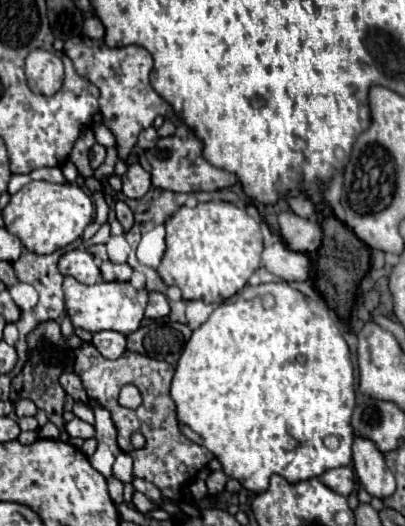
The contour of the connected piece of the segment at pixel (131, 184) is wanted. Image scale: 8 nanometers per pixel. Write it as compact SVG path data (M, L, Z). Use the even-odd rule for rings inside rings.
M136 162L128 166L128 172L122 176L122 192L128 198L142 198L150 190L150 174Z

